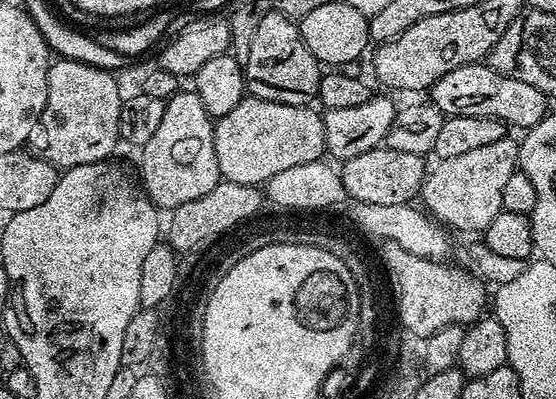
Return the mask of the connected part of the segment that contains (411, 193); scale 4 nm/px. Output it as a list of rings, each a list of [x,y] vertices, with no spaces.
[[[381,146],[374,150],[366,150],[366,154],[358,154],[358,158],[343,161],[339,169],[344,189],[355,202],[366,202],[378,206],[394,206],[406,204],[421,195],[426,175],[424,156],[418,154],[402,154],[398,150],[390,150]]]

